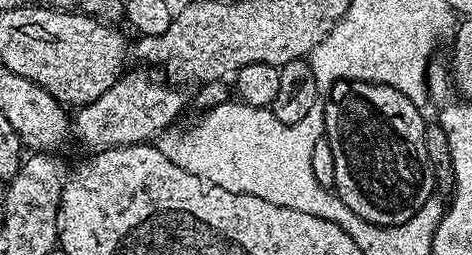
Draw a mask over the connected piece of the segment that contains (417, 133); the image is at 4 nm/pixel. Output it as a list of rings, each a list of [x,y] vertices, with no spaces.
[[[337,82],[331,87],[323,102],[323,132],[327,142],[333,148],[333,165],[337,167],[337,176],[335,177],[334,191],[338,194],[339,199],[353,211],[361,220],[369,220],[378,226],[392,226],[393,224],[405,224],[411,216],[416,215],[425,200],[433,193],[436,193],[437,185],[432,170],[429,155],[426,151],[425,136],[428,119],[423,119],[424,111],[409,100],[409,96],[401,96],[397,88],[377,84],[376,82]]]

